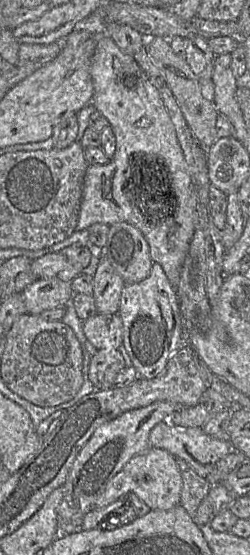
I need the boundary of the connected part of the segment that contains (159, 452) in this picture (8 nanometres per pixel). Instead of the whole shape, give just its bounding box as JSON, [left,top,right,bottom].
[94,447,182,510]

